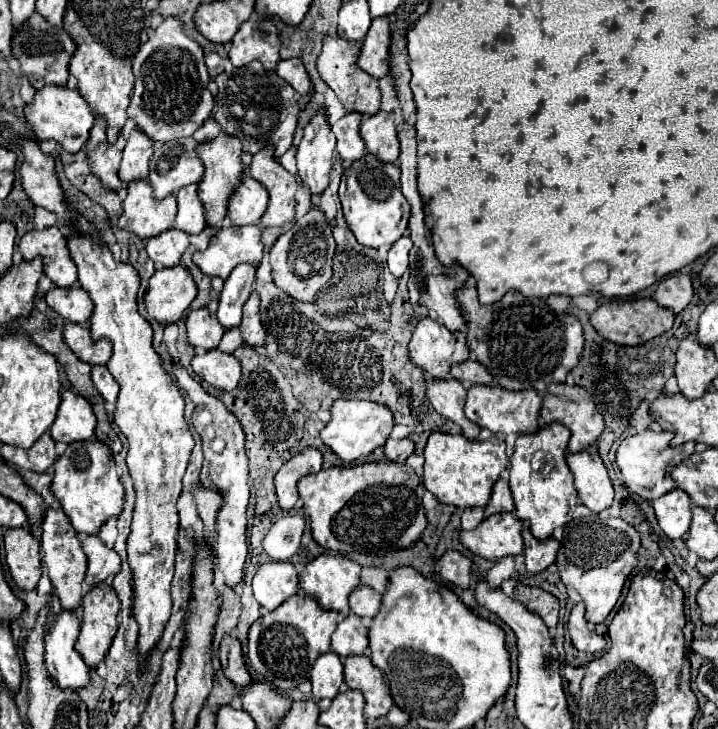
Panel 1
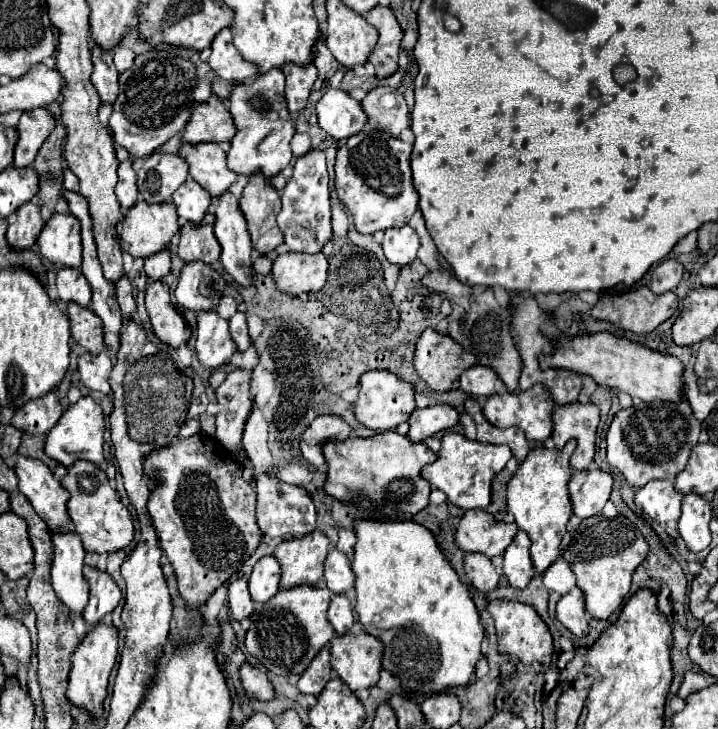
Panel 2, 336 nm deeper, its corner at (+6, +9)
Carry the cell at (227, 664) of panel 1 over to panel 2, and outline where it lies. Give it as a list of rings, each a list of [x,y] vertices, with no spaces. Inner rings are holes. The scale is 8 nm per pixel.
[[[244,663],[240,667],[240,679],[242,679],[242,685],[250,697],[260,699],[260,701],[272,701],[274,699],[272,683],[268,681],[268,677],[262,671],[252,667],[250,663]]]

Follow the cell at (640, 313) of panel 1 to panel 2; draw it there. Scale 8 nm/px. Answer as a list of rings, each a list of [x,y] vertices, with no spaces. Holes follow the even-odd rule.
[[[648,287],[630,289],[630,291],[624,291],[624,293],[618,293],[618,295],[602,295],[600,301],[592,307],[594,319],[610,321],[616,327],[632,331],[632,333],[650,333],[660,323],[674,317],[676,313],[678,313],[678,297],[672,291],[662,293],[662,295],[654,295]]]

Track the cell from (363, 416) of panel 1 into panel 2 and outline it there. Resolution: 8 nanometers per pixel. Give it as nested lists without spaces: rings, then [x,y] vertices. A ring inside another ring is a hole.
[[[374,369],[362,375],[360,395],[358,395],[358,401],[354,403],[354,413],[356,413],[356,419],[368,429],[390,431],[398,427],[402,421],[406,421],[414,409],[416,409],[416,397],[414,397],[414,387],[410,383],[404,383],[400,377],[384,369]]]

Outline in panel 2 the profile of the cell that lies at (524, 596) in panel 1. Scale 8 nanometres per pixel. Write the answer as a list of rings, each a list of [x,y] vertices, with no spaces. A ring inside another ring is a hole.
[[[494,599],[488,605],[488,613],[494,619],[494,627],[496,627],[496,635],[498,635],[498,651],[500,653],[516,657],[524,665],[542,663],[544,667],[548,667],[552,663],[552,655],[554,655],[552,635],[546,627],[546,623],[540,619],[540,615],[536,613],[536,609],[532,605],[524,605],[524,603],[518,603],[518,601]]]

